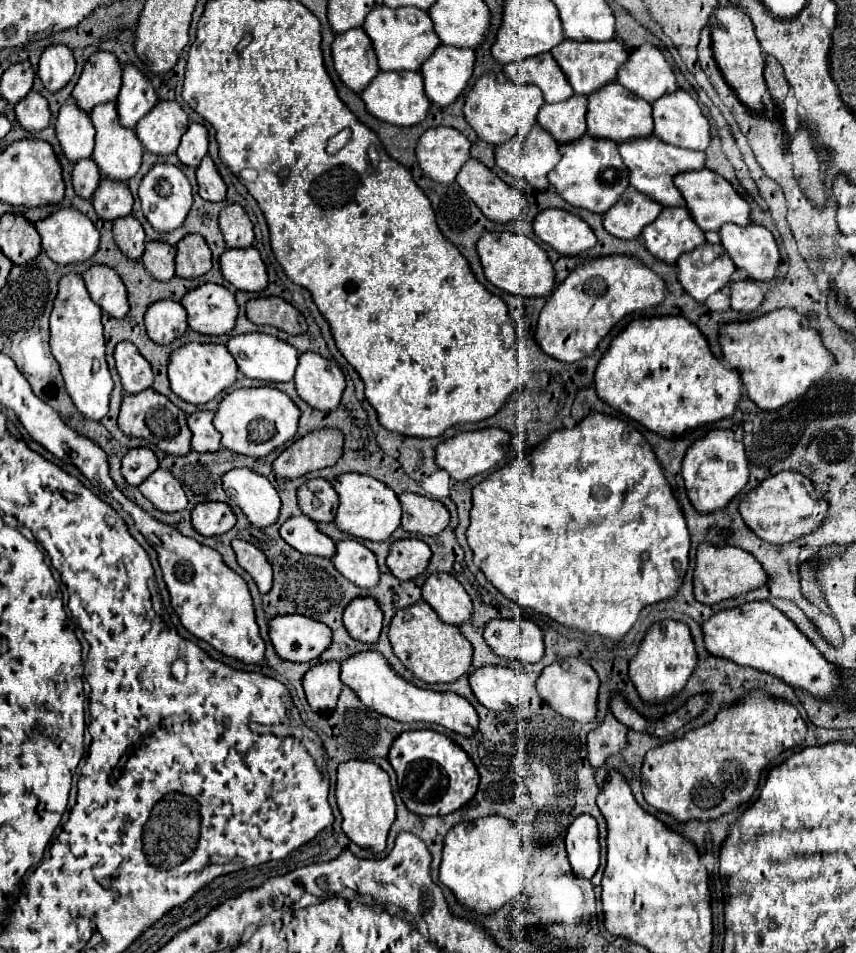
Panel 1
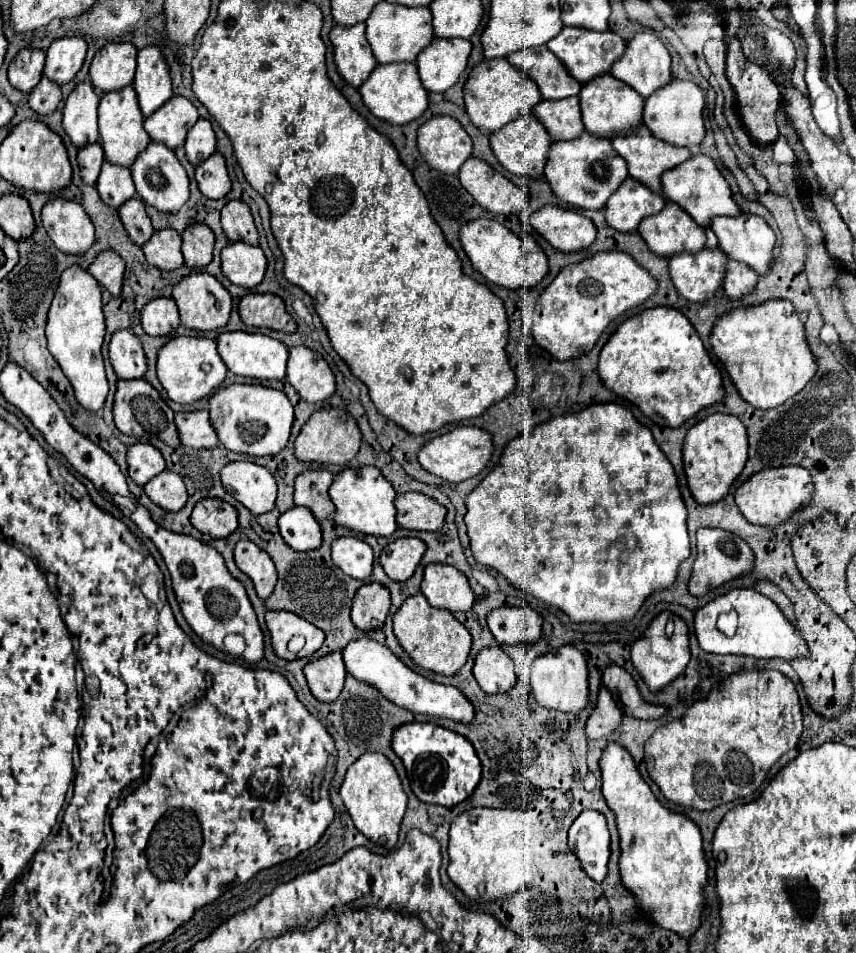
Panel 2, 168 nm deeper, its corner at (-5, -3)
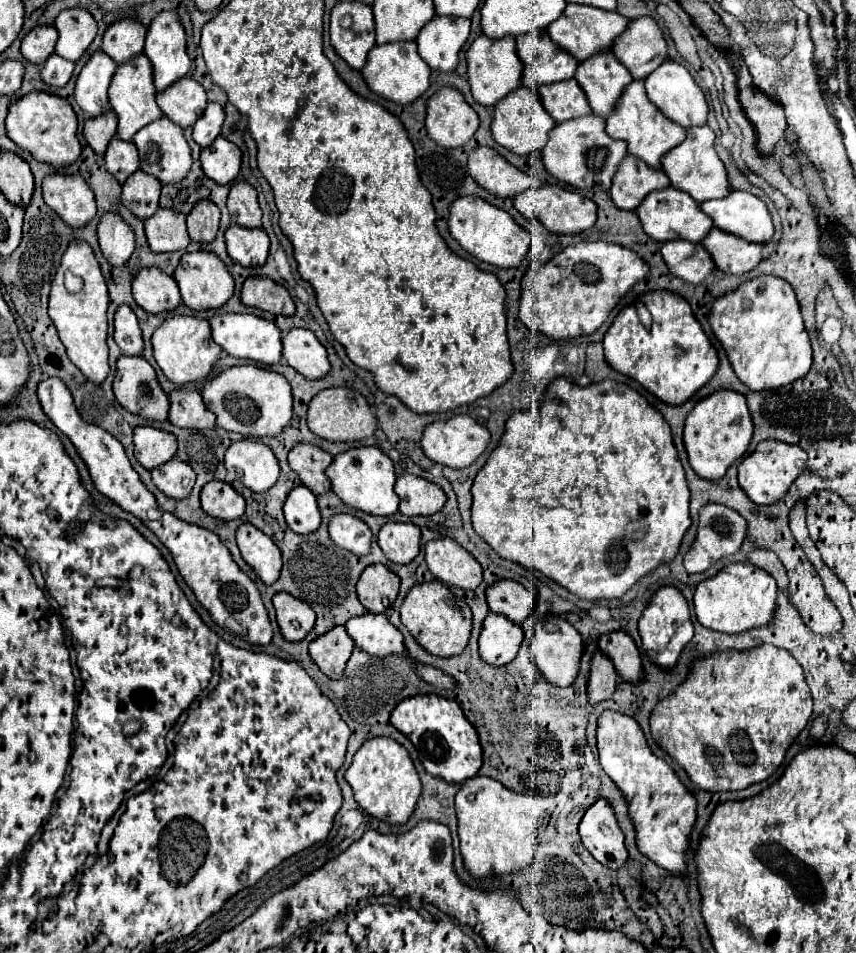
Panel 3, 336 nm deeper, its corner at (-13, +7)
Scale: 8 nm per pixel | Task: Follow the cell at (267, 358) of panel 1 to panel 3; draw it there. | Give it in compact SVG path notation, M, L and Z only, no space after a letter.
M245 313L217 315L209 323L211 323L213 339L223 347L225 353L239 357L239 359L251 359L257 363L265 363L265 365L281 363L281 359L283 359L283 345L281 345L283 333L275 327L275 323L271 323L263 317L245 315Z

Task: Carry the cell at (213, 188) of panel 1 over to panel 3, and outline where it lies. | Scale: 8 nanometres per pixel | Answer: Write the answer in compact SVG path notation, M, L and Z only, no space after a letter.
M217 137L209 149L201 151L201 165L211 181L217 185L227 185L239 175L241 149L235 143Z

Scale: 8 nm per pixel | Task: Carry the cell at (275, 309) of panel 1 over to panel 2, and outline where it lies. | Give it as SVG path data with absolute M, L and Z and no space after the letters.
M247 293L239 301L239 317L247 327L269 327L283 333L297 329L285 303L273 293Z

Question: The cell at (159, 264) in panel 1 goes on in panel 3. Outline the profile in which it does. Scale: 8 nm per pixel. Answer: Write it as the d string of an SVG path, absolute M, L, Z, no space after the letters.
M159 209L149 217L145 221L145 235L153 253L185 251L191 243L185 227L185 215L173 209Z

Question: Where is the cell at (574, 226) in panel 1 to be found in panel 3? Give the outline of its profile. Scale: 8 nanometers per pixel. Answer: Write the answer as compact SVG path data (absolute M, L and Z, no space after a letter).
M543 185L543 187L529 189L529 191L521 193L521 195L517 195L513 199L513 205L525 217L541 221L547 227L547 231L559 233L559 235L583 233L583 231L591 229L595 225L595 221L597 221L597 205L591 199L583 197L577 191L561 189L559 185Z

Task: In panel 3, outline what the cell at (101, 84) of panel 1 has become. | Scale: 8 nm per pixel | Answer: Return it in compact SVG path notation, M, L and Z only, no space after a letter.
M123 19L113 25L103 35L103 53L109 55L117 65L131 61L143 53L147 29L133 19Z

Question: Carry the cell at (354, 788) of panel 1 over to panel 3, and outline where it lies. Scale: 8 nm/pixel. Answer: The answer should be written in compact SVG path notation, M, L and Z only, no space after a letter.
M373 737L365 741L355 753L345 779L351 785L359 807L387 825L405 825L421 793L421 781L407 749L391 737Z

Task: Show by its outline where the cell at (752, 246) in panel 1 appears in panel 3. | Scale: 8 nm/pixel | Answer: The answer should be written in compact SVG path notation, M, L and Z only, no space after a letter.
M731 191L725 199L701 203L701 209L713 219L717 229L725 229L727 233L759 245L773 239L775 227L767 205L751 193Z

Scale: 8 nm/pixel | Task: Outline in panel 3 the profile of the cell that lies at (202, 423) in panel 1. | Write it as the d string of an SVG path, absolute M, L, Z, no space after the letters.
M173 391L169 401L169 421L173 425L191 429L215 429L215 415L205 407L199 391Z

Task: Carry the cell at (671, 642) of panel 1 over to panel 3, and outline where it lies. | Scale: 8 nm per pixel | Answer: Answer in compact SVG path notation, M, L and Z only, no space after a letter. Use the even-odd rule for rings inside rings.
M661 587L655 593L655 597L651 599L643 617L639 619L639 635L641 635L643 649L645 649L647 657L655 665L659 665L661 669L673 669L675 667L681 651L693 639L693 623L691 623L691 617L689 617L689 605L687 605L687 599L681 595L679 589ZM675 621L679 623L679 633L673 631Z

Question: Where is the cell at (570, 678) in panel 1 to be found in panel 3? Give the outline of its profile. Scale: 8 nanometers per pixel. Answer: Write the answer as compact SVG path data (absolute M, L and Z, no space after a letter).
M547 617L537 623L535 635L531 641L531 655L535 657L535 663L541 669L541 673L545 675L547 683L557 685L557 687L569 687L579 675L583 651L585 651L583 639L571 623L557 619L557 617Z

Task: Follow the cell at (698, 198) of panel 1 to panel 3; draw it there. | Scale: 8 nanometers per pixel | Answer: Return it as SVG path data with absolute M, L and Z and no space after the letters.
M707 125L693 127L693 129L687 129L687 139L681 145L677 145L677 149L671 149L671 153L667 153L661 159L663 171L671 179L671 187L689 193L699 203L709 201L709 199L723 199L731 193L727 171L713 143L715 143L715 133Z

